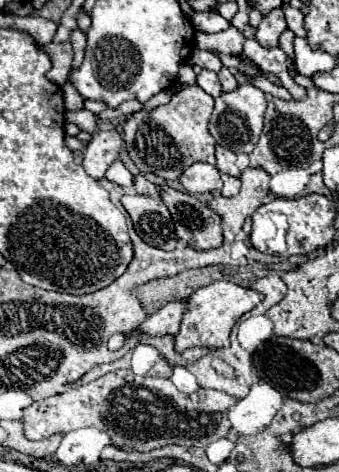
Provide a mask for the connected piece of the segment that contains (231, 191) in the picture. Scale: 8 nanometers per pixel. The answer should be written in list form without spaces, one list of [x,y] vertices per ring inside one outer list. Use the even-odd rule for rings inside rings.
[[[222,175],[222,181],[224,181],[224,187],[222,187],[222,195],[224,197],[230,197],[230,195],[236,195],[238,189],[240,189],[240,179],[238,177],[232,177],[232,175]]]

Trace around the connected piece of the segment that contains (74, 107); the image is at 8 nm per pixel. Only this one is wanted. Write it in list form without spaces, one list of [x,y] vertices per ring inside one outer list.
[[[68,81],[64,87],[64,105],[68,111],[80,111],[84,109],[84,99],[80,99],[80,93],[76,91],[76,87],[72,87],[72,81]]]

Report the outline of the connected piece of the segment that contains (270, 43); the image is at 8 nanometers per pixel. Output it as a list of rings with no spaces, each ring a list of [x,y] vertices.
[[[282,9],[272,11],[268,17],[262,19],[258,31],[256,31],[256,41],[270,49],[270,47],[278,47],[278,37],[280,33],[286,29],[286,21],[284,21],[284,13]]]

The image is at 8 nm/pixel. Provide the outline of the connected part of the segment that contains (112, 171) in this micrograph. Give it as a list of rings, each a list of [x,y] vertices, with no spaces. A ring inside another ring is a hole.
[[[114,161],[114,163],[110,165],[110,169],[106,171],[106,179],[108,179],[108,181],[114,181],[114,183],[118,183],[118,185],[122,185],[122,187],[130,187],[134,177],[132,177],[132,173],[124,167],[122,161]]]

